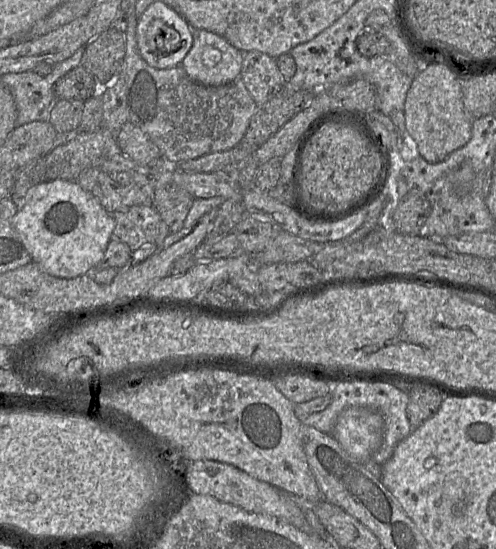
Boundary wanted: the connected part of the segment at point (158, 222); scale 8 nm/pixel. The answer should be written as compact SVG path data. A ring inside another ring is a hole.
M150 204L119 209L112 214L116 226L112 238L117 238L134 251L145 244L162 242L170 230Z

